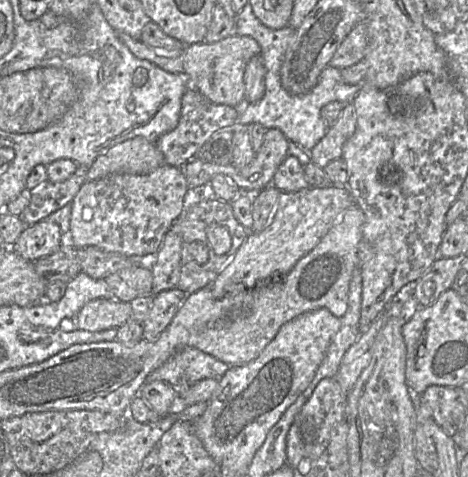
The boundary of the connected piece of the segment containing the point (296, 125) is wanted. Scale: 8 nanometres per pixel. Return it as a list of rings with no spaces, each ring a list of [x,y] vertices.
[[[283,59],[277,63],[274,61],[263,61],[266,68],[265,94],[257,102],[234,106],[238,111],[237,125],[258,123],[266,129],[279,129],[289,141],[293,141],[300,147],[310,151],[326,134],[328,127],[321,118],[321,109],[332,101],[339,101],[343,104],[352,102],[357,95],[360,85],[346,84],[342,80],[341,70],[328,65],[320,73],[317,84],[313,89],[302,95],[288,93],[281,84],[280,69]]]

